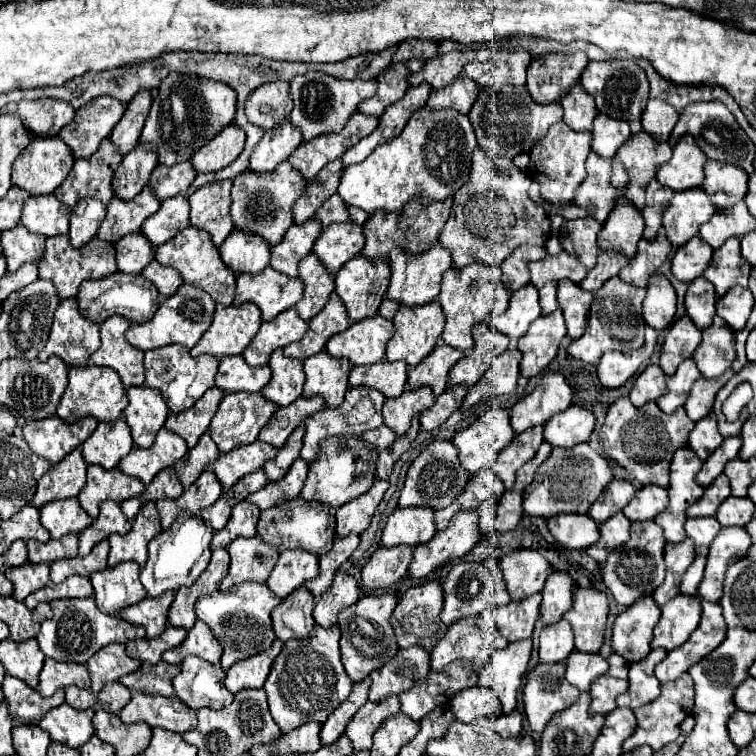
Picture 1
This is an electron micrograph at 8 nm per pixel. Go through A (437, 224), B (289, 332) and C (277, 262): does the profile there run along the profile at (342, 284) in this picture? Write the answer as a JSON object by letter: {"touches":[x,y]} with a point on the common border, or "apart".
{"A":{"touches":[373,259]},"B":"apart","C":"apart"}

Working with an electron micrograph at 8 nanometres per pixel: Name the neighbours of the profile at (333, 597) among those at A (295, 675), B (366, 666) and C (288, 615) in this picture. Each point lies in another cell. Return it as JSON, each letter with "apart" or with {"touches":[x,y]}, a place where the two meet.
{"A":{"touches":[325,626]},"B":{"touches":[347,606]},"C":{"touches":[312,611]}}

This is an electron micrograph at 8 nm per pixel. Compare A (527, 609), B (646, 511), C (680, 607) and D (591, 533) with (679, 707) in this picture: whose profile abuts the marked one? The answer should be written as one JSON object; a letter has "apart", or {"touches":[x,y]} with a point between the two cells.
{"A":"apart","B":"apart","C":"apart","D":"apart"}

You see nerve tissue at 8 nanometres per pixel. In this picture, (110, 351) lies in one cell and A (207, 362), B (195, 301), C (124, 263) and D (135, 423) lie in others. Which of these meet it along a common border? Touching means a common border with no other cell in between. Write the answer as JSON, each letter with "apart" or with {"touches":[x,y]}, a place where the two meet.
{"A":{"touches":[143,368]},"B":{"touches":[129,342]},"C":"apart","D":{"touches":[135,385]}}

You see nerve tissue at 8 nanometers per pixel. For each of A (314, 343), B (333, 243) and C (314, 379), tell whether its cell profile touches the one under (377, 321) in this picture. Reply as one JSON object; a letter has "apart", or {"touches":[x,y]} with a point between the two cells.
{"A":{"touches":[335,334]},"B":"apart","C":{"touches":[339,356]}}

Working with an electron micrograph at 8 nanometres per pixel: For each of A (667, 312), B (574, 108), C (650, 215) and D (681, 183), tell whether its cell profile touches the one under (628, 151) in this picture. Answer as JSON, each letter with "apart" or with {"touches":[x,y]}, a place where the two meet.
{"A":"apart","B":"apart","C":{"touches":[645,194]},"D":{"touches":[663,163]}}

